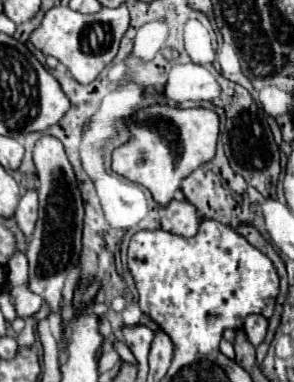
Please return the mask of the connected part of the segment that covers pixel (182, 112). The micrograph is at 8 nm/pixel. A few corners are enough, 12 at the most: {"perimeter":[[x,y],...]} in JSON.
{"perimeter":[[140,109],[112,171],[166,205],[214,157],[218,115]]}

